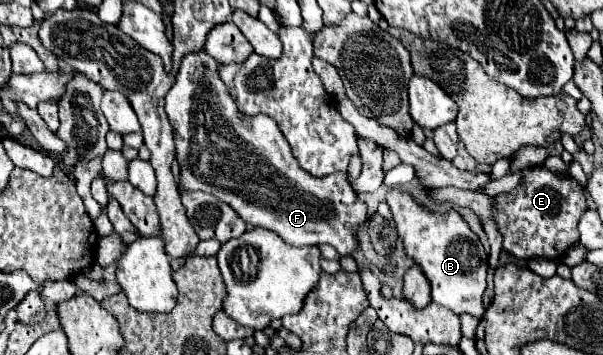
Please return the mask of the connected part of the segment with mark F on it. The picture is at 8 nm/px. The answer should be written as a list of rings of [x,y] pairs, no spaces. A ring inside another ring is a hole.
[[[204,51],[190,53],[182,59],[176,83],[166,95],[166,113],[174,127],[176,159],[180,163],[180,189],[214,193],[220,201],[228,203],[248,227],[266,227],[276,231],[290,245],[332,245],[342,257],[354,255],[360,249],[358,229],[366,225],[366,203],[350,187],[346,173],[332,173],[326,177],[314,177],[306,173],[298,159],[292,155],[292,147],[282,135],[278,123],[264,114],[244,117],[228,93],[226,83],[218,77],[218,63]]]

